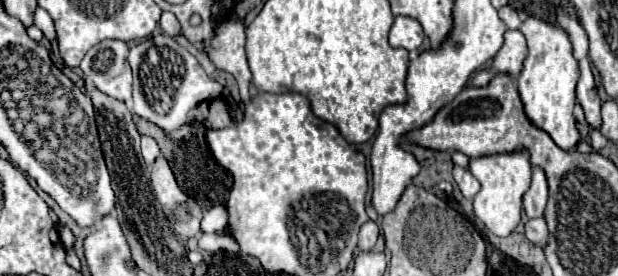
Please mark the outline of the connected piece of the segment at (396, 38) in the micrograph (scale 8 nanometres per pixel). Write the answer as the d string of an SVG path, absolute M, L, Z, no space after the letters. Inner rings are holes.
M396 16L392 30L390 30L390 44L394 48L404 48L408 52L414 52L424 40L424 32L418 20L408 16Z

